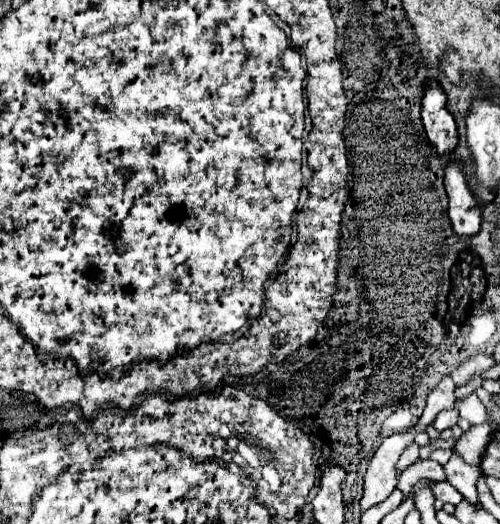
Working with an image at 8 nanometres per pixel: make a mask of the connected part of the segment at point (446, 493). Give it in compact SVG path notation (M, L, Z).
M447 481L435 483L435 487L433 487L433 495L435 495L435 499L441 499L443 503L453 503L453 505L457 505L459 501L463 501L461 493L457 493Z

